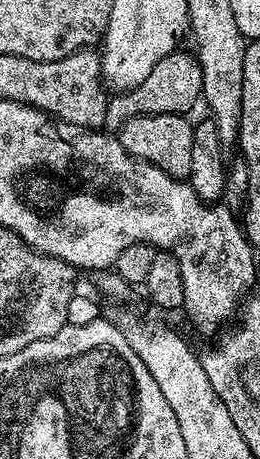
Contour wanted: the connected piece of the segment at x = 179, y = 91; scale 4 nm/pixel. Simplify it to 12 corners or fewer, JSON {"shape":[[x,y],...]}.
{"shape":[[192,52],[159,59],[143,83],[118,92],[103,117],[188,114],[202,100]]}

